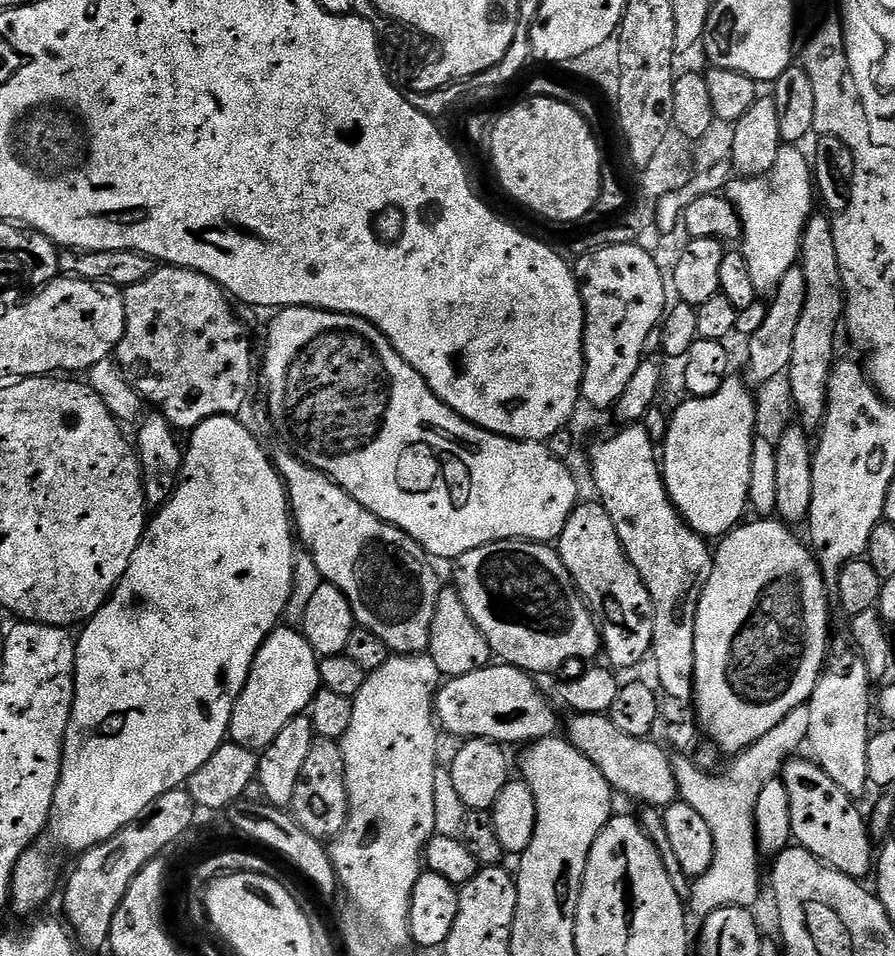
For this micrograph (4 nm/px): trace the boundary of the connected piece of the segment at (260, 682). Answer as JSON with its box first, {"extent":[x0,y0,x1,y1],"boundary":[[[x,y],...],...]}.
{"extent":[228,626,321,754],"boundary":[[[292,626],[276,627],[262,642],[246,686],[242,686],[238,702],[234,702],[228,740],[257,754],[270,746],[286,722],[307,713],[314,694],[320,691],[320,661],[321,657],[316,655],[303,631]]]}

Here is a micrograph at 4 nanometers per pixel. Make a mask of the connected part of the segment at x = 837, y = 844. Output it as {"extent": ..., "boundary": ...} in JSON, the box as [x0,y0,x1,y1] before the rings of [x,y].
{"extent":[782,758,874,878],"boundary":[[[793,758],[784,765],[782,779],[786,786],[786,794],[790,794],[790,826],[792,827],[793,841],[799,847],[810,850],[810,854],[814,854],[822,861],[823,864],[829,864],[830,867],[838,869],[842,874],[864,878],[864,875],[871,873],[874,868],[874,848],[872,852],[873,837],[870,835],[870,824],[860,813],[860,808],[853,797],[846,794],[846,790],[842,790],[842,786],[838,786],[838,782],[834,782],[834,778],[830,778],[830,774],[826,774],[826,770],[822,770],[811,759]]]}

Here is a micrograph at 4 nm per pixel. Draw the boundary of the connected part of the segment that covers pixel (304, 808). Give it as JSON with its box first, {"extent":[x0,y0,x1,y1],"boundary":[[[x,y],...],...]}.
{"extent":[290,738,348,842],"boundary":[[[318,738],[310,746],[310,755],[302,765],[302,774],[294,789],[290,815],[306,834],[321,842],[331,841],[344,829],[344,823],[348,821],[348,791],[344,755],[337,741]]]}

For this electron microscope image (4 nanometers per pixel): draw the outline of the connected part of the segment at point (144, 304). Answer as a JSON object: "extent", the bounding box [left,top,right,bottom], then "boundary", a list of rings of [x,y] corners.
{"extent":[114,266,252,430],"boundary":[[[160,266],[152,271],[150,278],[138,282],[138,286],[130,286],[123,289],[124,305],[126,306],[126,326],[122,338],[118,342],[114,359],[117,366],[120,367],[120,373],[128,380],[128,384],[135,392],[140,395],[141,401],[148,400],[159,411],[164,413],[173,429],[191,430],[197,428],[204,420],[209,420],[215,416],[236,416],[239,408],[248,400],[248,391],[252,388],[252,344],[248,341],[248,336],[244,333],[244,328],[240,325],[240,320],[236,317],[236,312],[232,309],[233,301],[226,295],[224,289],[220,288],[211,280],[202,274],[198,274],[189,268],[173,268],[171,266]]]}

